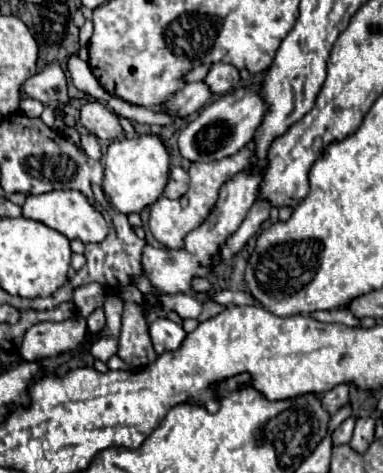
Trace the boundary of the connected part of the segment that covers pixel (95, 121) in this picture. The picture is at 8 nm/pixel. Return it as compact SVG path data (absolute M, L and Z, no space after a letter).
M89 102L81 108L81 124L101 140L125 138L125 130L121 128L117 114L97 102Z

